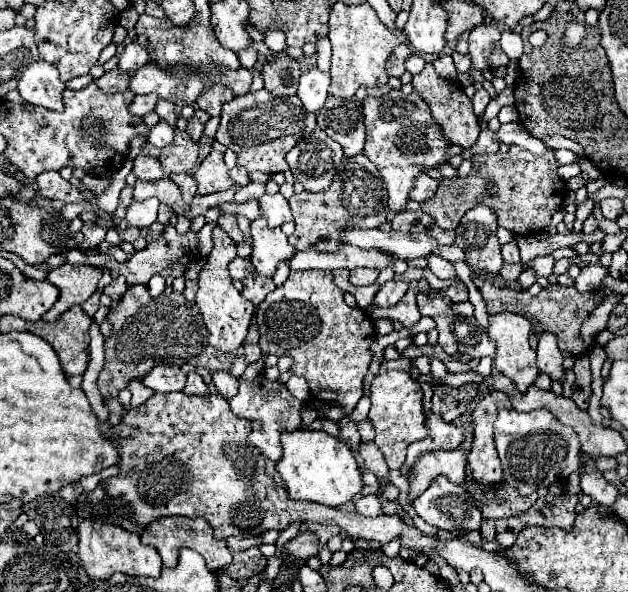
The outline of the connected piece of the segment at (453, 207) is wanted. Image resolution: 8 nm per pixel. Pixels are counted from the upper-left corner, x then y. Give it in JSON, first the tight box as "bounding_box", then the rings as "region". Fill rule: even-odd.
{"bounding_box":[420,145,568,235],"region":[[[510,145],[506,153],[474,155],[472,163],[472,171],[466,179],[442,179],[436,195],[420,205],[442,229],[456,229],[468,209],[484,203],[496,213],[500,227],[514,235],[536,235],[550,227],[552,215],[566,201],[568,187],[556,173],[558,163],[554,153],[538,157],[518,145]]]}

